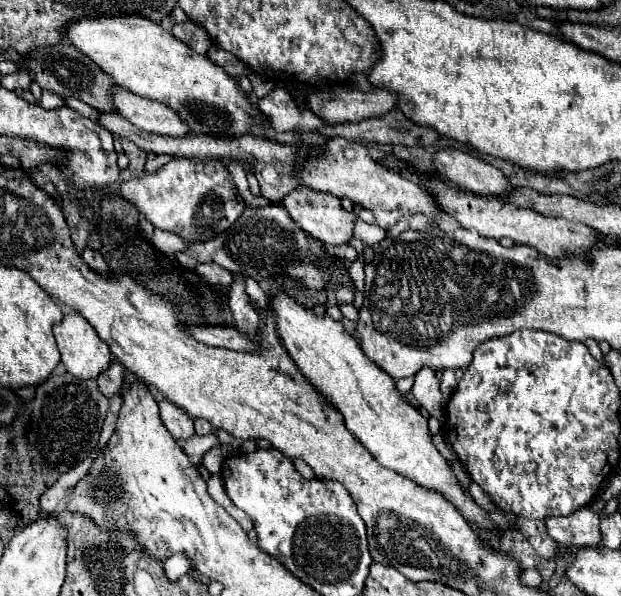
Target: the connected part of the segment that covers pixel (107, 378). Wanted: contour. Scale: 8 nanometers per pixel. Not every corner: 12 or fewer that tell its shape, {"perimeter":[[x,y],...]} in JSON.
{"perimeter":[[116,359],[98,375],[100,393],[112,397],[122,389],[124,367]]}

